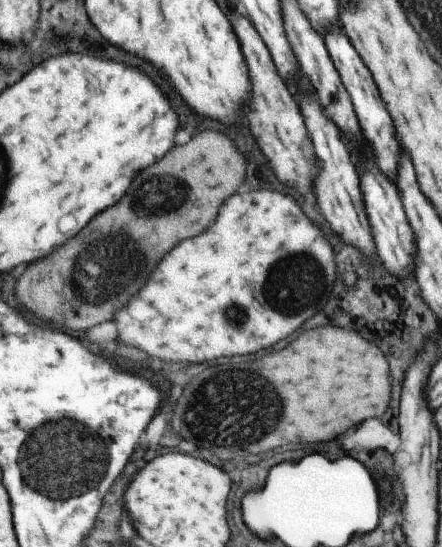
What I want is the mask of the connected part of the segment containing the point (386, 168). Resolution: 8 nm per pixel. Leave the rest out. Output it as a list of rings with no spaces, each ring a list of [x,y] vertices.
[[[340,31],[330,33],[326,37],[326,47],[330,51],[330,57],[334,61],[336,71],[340,73],[340,79],[342,79],[344,87],[348,89],[348,93],[352,97],[352,103],[354,103],[362,133],[364,133],[364,137],[368,139],[368,143],[370,143],[370,147],[374,151],[374,157],[376,157],[376,163],[378,163],[380,171],[384,171],[384,175],[388,175],[388,179],[392,179],[396,183],[396,179],[398,179],[396,171],[398,171],[398,165],[400,165],[400,143],[398,143],[396,131],[392,127],[392,117],[386,111],[386,105],[384,105],[384,101],[382,101],[382,97],[378,93],[378,87],[376,87],[370,71],[362,63],[360,55],[354,53],[354,47],[350,45],[350,41],[348,41],[348,37],[344,33],[340,33]]]

